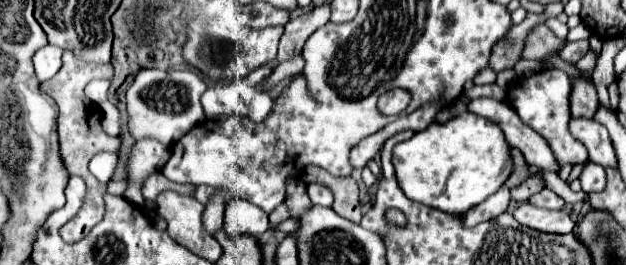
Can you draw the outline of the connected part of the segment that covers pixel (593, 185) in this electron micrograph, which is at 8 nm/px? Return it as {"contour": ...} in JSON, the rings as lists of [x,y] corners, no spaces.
{"contour":[[[587,163],[581,177],[579,177],[581,185],[583,185],[583,191],[585,193],[597,193],[597,191],[603,191],[605,185],[607,185],[607,177],[605,177],[605,169],[597,163]]]}

